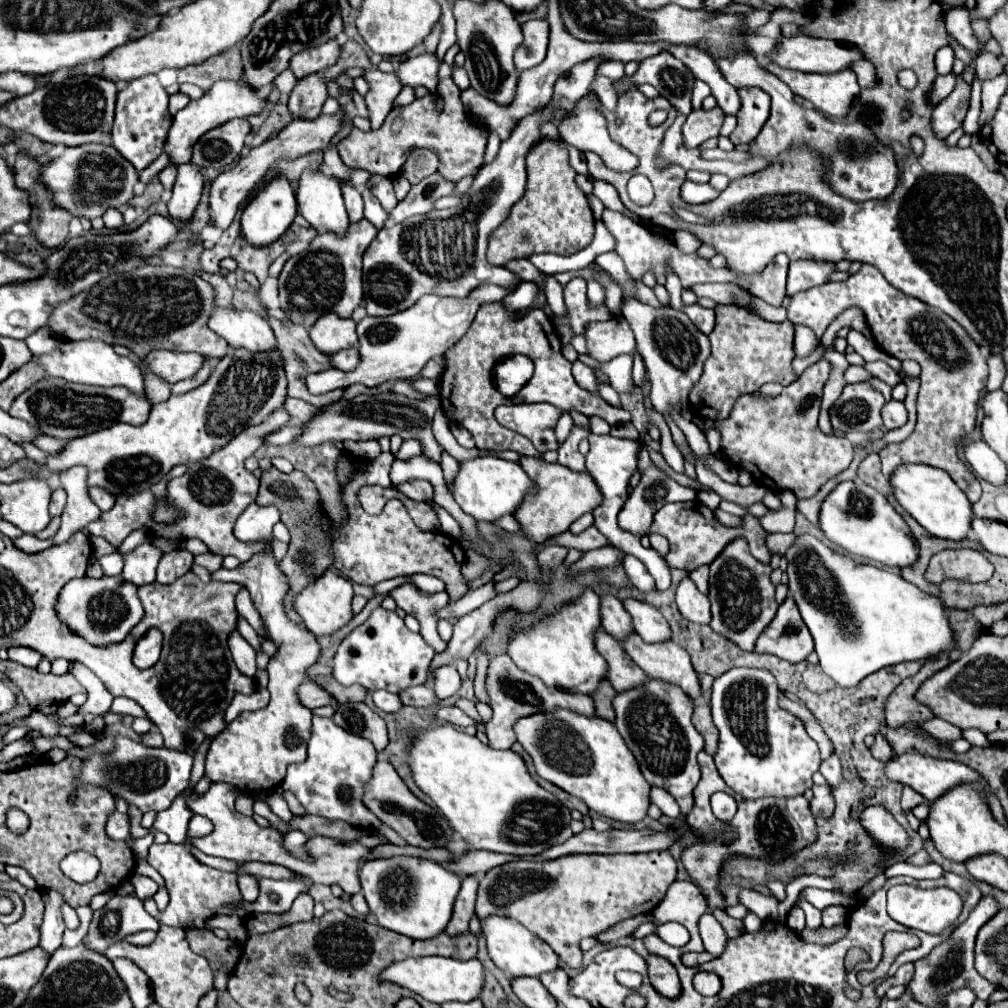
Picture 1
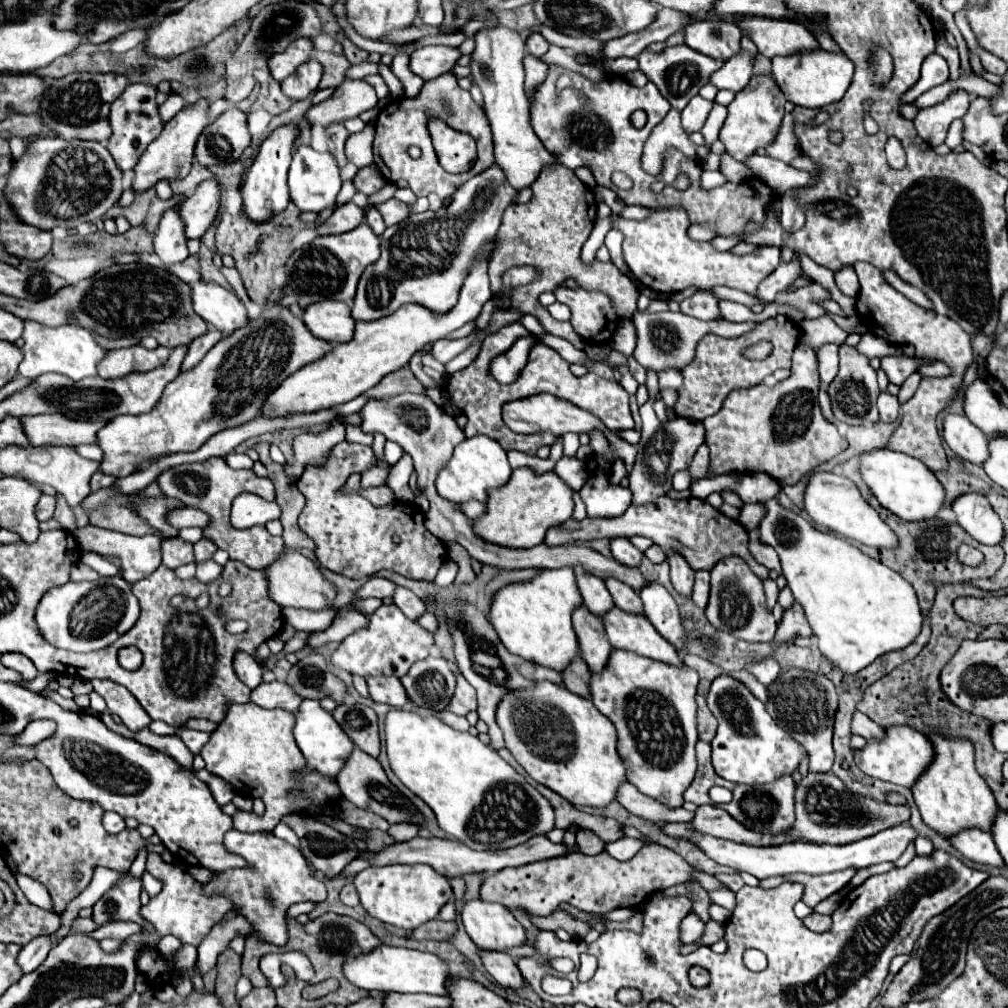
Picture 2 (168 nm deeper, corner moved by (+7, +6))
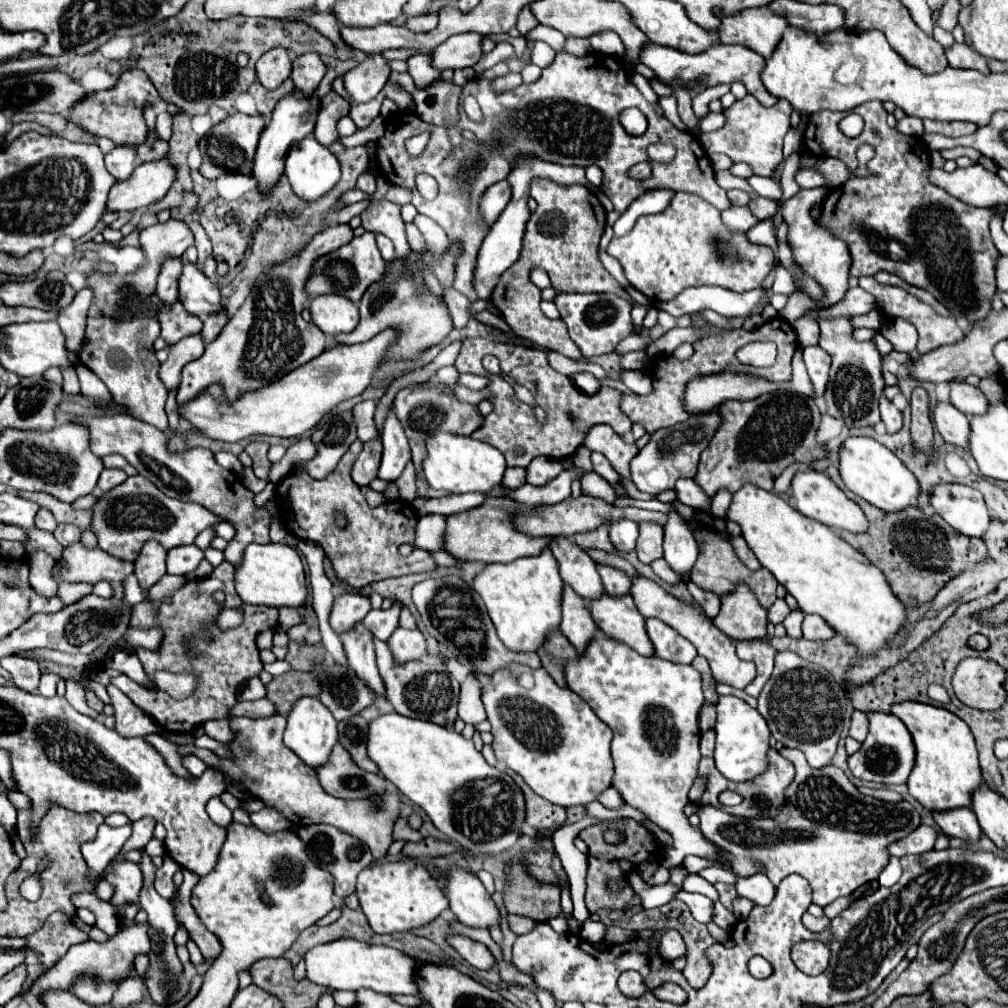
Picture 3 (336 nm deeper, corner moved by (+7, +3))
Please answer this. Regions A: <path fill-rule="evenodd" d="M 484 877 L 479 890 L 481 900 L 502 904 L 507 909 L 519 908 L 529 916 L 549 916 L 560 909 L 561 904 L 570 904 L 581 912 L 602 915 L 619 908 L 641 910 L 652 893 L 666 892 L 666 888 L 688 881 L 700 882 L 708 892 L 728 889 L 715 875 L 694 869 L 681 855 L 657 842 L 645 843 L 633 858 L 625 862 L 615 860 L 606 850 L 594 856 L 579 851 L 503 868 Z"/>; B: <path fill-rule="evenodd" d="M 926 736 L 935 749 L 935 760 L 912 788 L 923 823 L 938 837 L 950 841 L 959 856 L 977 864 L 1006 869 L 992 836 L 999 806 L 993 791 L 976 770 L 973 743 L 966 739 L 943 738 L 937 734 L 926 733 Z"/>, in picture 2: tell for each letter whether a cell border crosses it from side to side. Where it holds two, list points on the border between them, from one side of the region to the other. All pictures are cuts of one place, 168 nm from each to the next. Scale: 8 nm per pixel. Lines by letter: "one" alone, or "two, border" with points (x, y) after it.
A: one
B: two, border (991, 833), (977, 828), (969, 828), (958, 833), (951, 841)

